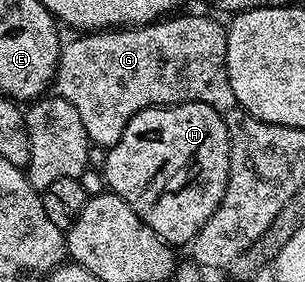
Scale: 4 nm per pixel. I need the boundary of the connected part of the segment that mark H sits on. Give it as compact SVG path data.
M176 103L136 113L120 133L120 141L105 155L105 186L171 245L194 240L208 217L216 213L228 185L228 129L220 113L207 103Z

